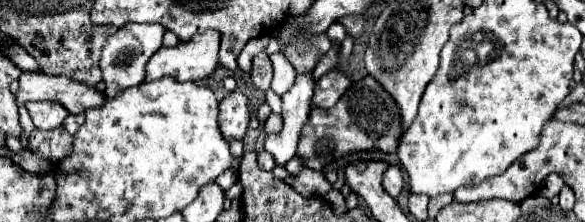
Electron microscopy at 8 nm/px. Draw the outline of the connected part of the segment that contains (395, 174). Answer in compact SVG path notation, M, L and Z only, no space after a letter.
M390 165L384 173L384 179L382 179L382 185L386 189L386 193L390 193L394 199L398 199L402 187L404 187L404 177L402 177L402 171L398 165Z

